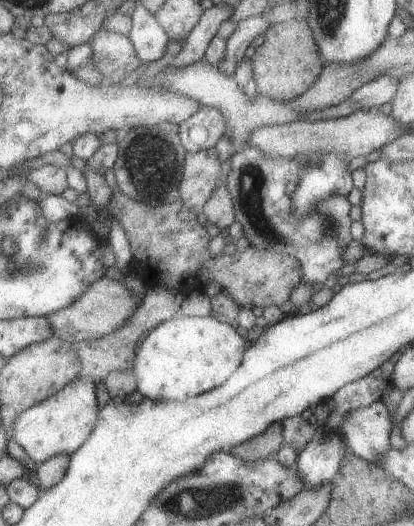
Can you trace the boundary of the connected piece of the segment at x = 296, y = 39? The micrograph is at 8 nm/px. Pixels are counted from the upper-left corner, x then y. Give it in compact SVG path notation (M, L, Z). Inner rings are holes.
M298 17L268 25L263 32L263 44L255 48L250 62L256 92L281 102L292 100L309 90L324 66L317 54L307 19Z

